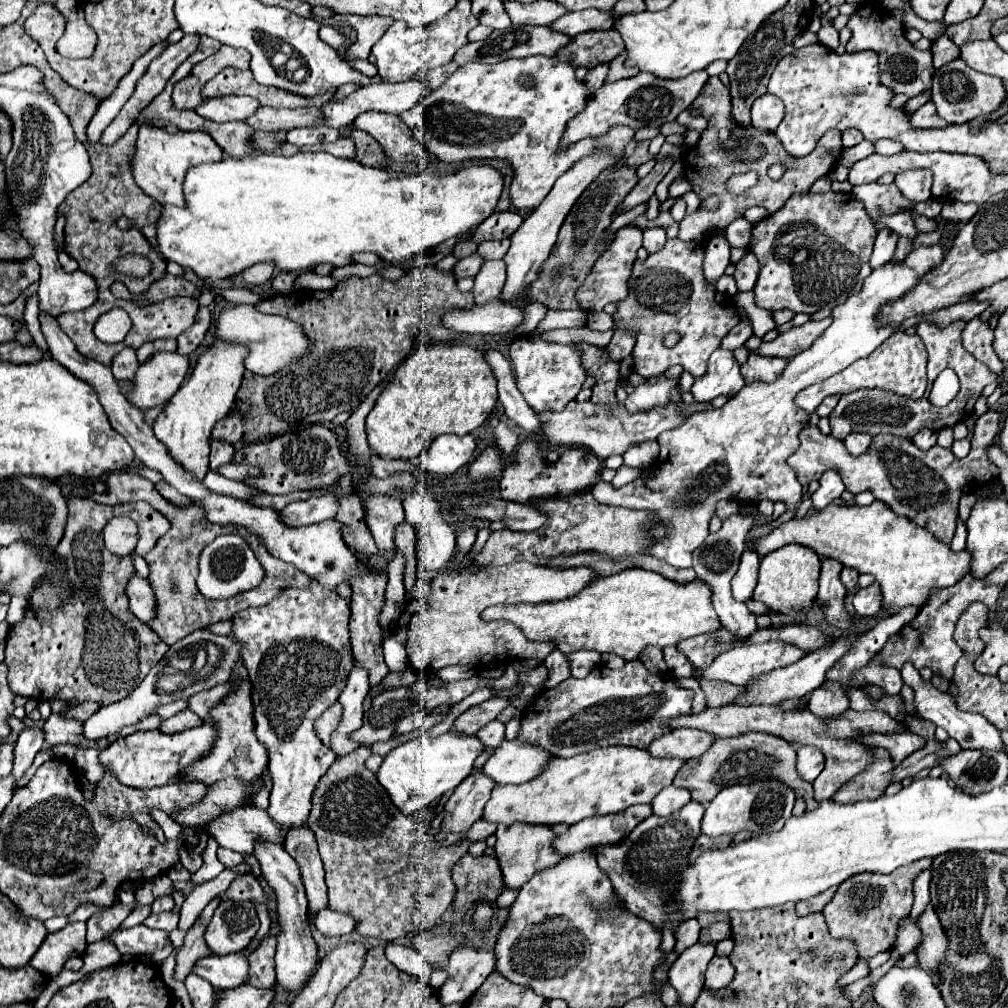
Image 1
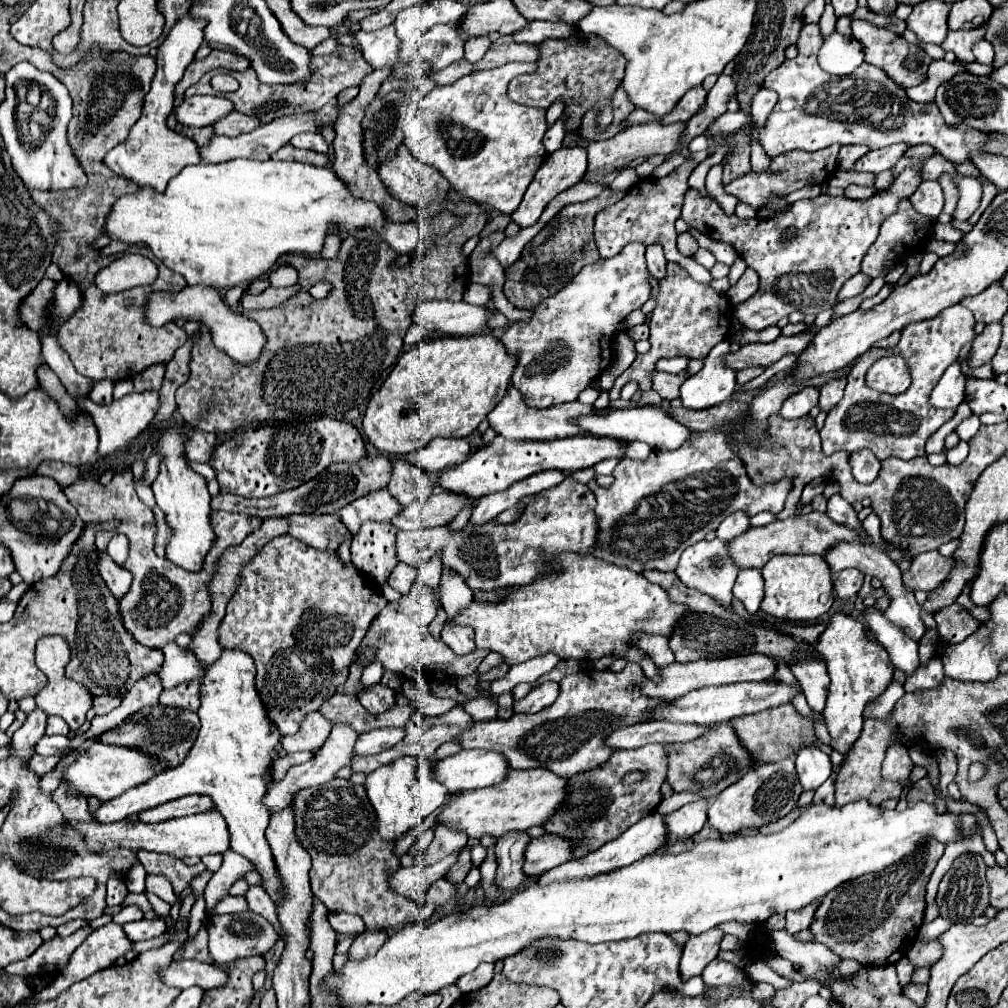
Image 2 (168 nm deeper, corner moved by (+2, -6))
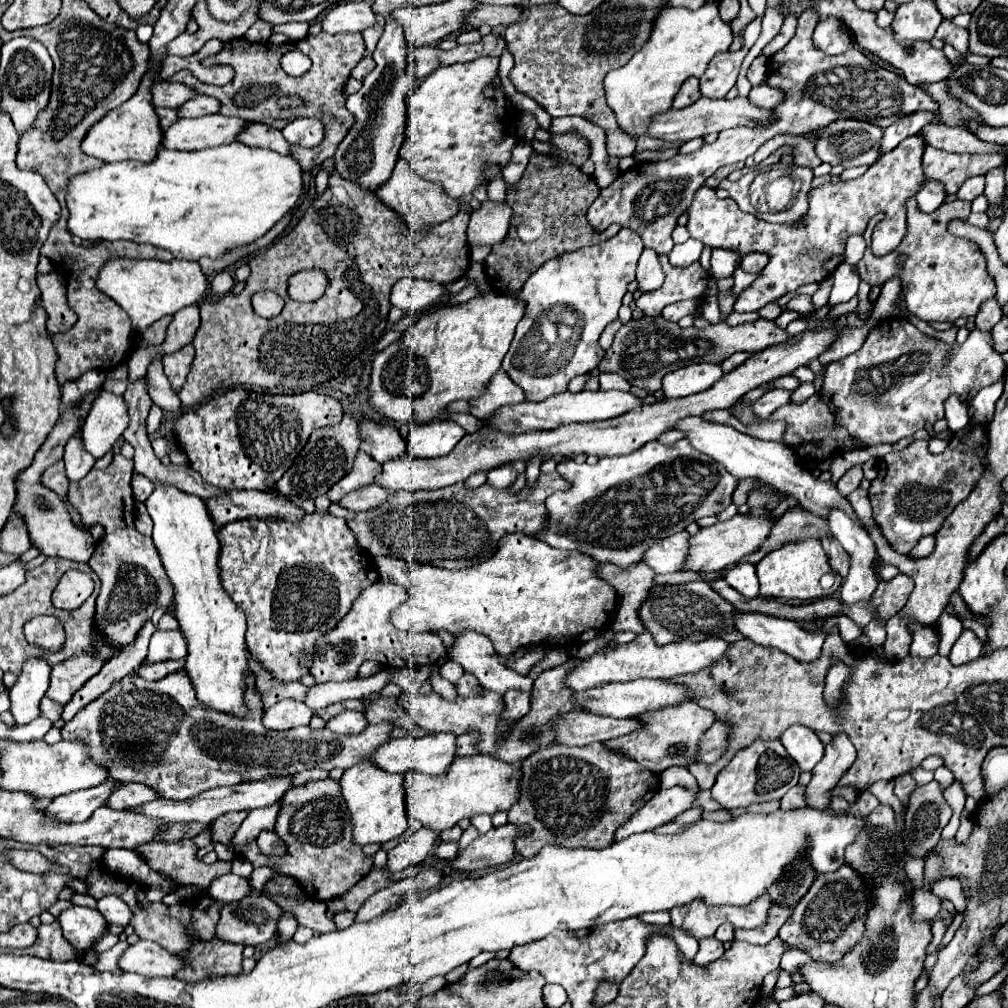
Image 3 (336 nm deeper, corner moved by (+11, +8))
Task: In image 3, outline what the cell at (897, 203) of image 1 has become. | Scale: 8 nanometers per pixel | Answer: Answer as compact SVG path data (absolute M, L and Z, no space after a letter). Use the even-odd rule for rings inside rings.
M915 198L907 200L907 234L897 246L897 250L875 256L871 252L871 232L877 222L883 220L884 214L878 213L869 222L863 238L867 242L867 250L863 258L857 262L857 272L861 280L869 282L871 286L883 284L891 276L901 276L903 290L905 290L905 304L907 310L915 316L919 316L925 322L955 322L957 318L969 318L979 312L979 306L995 298L995 280L987 272L985 256L977 250L977 246L967 238L957 238L947 232L947 222L953 218L965 220L971 212L969 202L953 200L941 204L937 212L923 214L917 208ZM897 254L907 254L909 260L897 268Z

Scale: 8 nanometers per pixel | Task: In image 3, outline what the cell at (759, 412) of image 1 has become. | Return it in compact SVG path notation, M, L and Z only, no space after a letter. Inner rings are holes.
M653 440L651 444L645 444L627 456L601 458L593 466L575 464L571 460L559 464L557 470L571 482L571 488L567 492L555 492L545 500L549 508L549 520L545 532L539 532L537 538L561 550L577 550L593 560L613 562L619 568L641 564L645 552L657 544L657 540L685 530L693 520L721 514L731 504L733 490L737 488L737 478L725 472L717 460L695 450L691 444L665 446L659 440Z

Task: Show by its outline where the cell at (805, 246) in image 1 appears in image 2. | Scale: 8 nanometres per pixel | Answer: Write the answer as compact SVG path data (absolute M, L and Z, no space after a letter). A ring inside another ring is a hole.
M910 166L894 178L890 188L874 192L868 200L822 194L818 198L794 202L794 206L782 214L782 218L774 218L774 222L766 218L744 220L734 214L728 216L714 198L688 190L682 218L700 234L732 244L738 256L758 272L758 292L750 300L738 304L734 316L744 328L764 330L796 310L804 314L820 314L822 310L834 308L838 290L846 280L860 272L862 258L878 238L886 216L894 214L900 200L910 198L920 182L920 166Z

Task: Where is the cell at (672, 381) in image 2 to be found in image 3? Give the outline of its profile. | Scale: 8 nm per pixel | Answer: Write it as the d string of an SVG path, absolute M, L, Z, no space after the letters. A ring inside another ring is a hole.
M639 318L637 322L631 320L629 324L621 326L615 334L611 348L605 352L605 358L599 362L601 372L617 372L633 386L645 388L649 392L657 392L661 388L661 380L667 372L675 368L699 364L699 362L717 362L721 364L735 352L761 352L761 348L769 348L787 340L787 332L779 328L773 320L759 318L751 324L741 326L727 326L723 320L719 324L711 324L705 330L685 328L681 330L675 322L665 318Z

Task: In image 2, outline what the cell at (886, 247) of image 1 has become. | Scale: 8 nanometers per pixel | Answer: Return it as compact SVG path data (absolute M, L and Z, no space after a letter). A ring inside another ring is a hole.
M859 272L850 278L850 280L848 280L840 289L836 298L836 304L862 293L870 281L871 279L862 272Z

